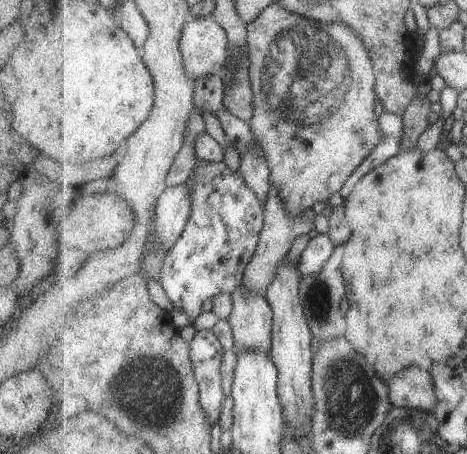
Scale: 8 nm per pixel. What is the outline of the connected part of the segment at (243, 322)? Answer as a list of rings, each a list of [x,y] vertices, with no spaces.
[[[243,285],[239,286],[232,294],[234,299],[234,310],[228,322],[232,325],[232,330],[236,345],[235,350],[265,350],[270,353],[272,349],[272,329],[274,311],[265,295],[259,296],[247,290]]]

